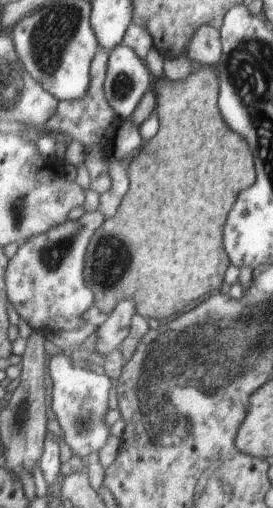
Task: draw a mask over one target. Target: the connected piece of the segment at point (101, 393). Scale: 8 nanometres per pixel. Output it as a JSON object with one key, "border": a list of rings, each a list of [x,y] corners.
{"border":[[[55,354],[49,366],[53,380],[51,408],[64,432],[64,440],[73,451],[74,462],[82,463],[90,453],[98,453],[109,438],[110,427],[105,424],[105,415],[109,412],[109,390],[113,382],[105,373],[99,374],[75,364],[68,354]]]}

